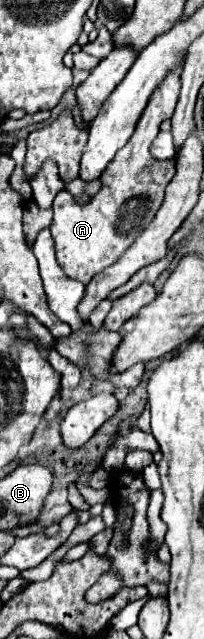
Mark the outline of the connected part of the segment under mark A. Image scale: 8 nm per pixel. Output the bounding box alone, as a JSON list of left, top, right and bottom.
[51,67,181,283]

